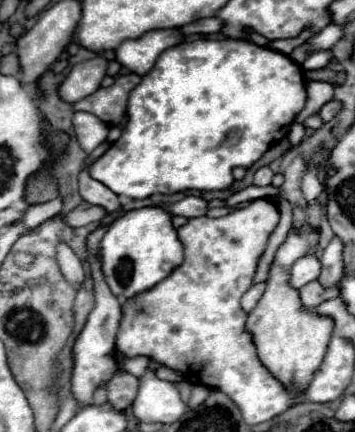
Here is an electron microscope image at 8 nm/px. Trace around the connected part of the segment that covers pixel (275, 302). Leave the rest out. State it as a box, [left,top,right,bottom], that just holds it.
[247,222,333,388]

